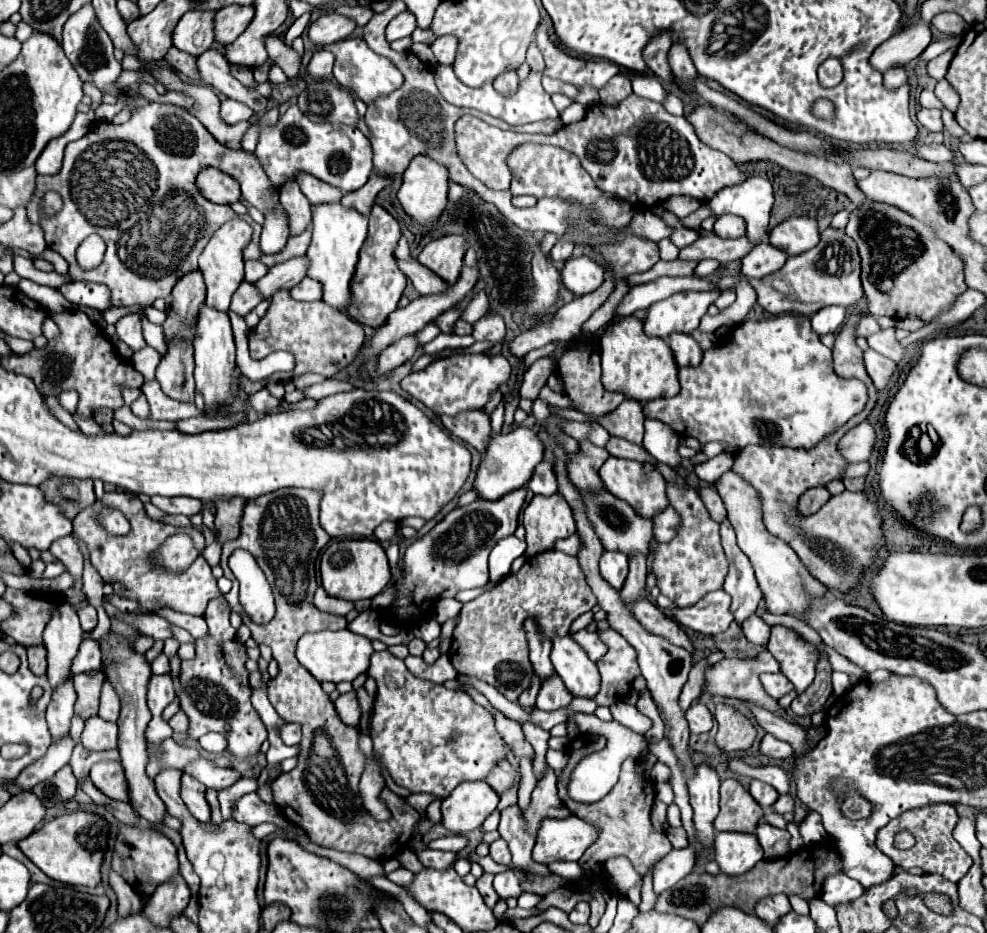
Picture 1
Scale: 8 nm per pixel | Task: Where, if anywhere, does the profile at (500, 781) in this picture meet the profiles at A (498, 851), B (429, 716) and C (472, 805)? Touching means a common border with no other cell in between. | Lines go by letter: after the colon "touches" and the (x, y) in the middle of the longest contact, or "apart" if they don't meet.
A: apart
B: touches (493, 769)
C: touches (492, 788)

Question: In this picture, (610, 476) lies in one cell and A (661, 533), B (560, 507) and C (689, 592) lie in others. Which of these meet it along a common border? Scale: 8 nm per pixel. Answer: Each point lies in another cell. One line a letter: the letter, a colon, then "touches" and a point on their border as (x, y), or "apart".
A: touches (661, 512)
B: apart
C: touches (666, 494)

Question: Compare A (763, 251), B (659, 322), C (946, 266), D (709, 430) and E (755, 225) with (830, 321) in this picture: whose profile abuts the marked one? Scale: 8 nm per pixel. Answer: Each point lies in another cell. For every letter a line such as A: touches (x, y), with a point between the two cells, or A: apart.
A: apart
B: apart
C: apart
D: touches (813, 328)
E: apart

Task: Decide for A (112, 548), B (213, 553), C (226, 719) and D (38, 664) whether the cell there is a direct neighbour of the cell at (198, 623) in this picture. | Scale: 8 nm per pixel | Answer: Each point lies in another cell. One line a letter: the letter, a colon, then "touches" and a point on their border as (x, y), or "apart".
A: touches (178, 611)
B: apart
C: touches (207, 628)
D: apart

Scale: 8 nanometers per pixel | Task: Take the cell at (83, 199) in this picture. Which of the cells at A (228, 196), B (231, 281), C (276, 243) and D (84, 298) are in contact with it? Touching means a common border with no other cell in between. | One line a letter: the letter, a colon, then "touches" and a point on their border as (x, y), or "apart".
A: touches (221, 172)
B: touches (211, 237)
C: touches (276, 211)
D: touches (99, 283)

